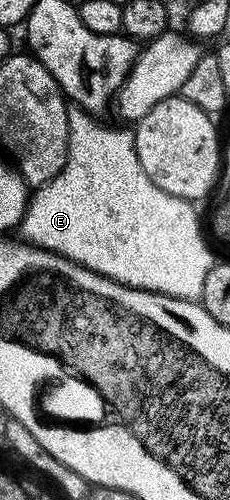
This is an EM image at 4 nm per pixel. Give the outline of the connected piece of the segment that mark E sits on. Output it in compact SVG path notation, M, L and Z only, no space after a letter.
M69 104L68 122L70 123L70 143L68 144L68 158L66 167L48 185L41 185L31 194L28 202L28 209L24 213L24 219L18 226L18 233L21 233L23 240L30 245L37 245L39 249L49 249L51 253L62 255L70 259L76 265L84 265L90 271L100 273L111 281L117 281L123 285L129 285L135 289L145 289L151 293L164 293L168 297L180 297L184 301L196 301L202 295L202 285L206 283L206 275L214 264L214 256L208 250L204 242L204 233L200 230L200 221L196 218L197 206L190 201L184 201L181 197L172 197L166 191L154 187L150 183L150 175L142 171L142 163L138 163L138 151L136 150L136 139L131 132L124 129L111 129L103 125L100 119L93 114L87 113L80 105Z

